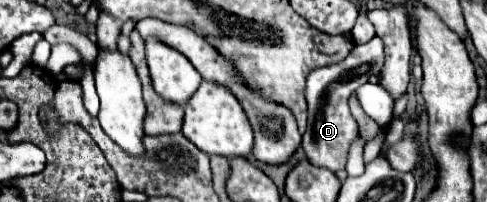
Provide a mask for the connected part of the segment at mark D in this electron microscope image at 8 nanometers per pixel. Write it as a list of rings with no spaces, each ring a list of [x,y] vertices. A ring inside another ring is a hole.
[[[374,36],[370,42],[356,46],[342,62],[318,68],[310,72],[306,80],[306,100],[308,100],[308,130],[302,136],[302,148],[306,158],[316,168],[328,168],[332,172],[342,170],[346,164],[346,156],[350,150],[350,140],[358,136],[358,124],[350,114],[348,98],[350,94],[360,88],[372,74],[382,70],[386,60],[382,40]]]

